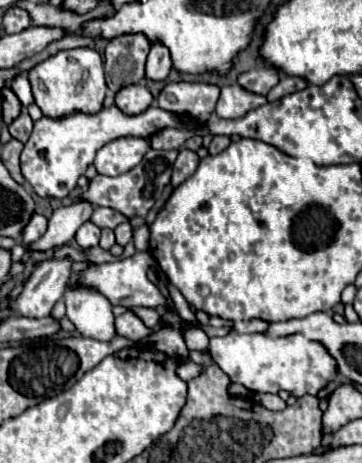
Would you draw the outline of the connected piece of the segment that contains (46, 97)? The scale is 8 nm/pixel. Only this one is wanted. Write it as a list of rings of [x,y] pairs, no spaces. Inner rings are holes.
[[[87,47],[59,51],[57,55],[49,57],[47,61],[35,65],[27,77],[29,77],[31,89],[33,89],[35,105],[49,119],[63,119],[71,113],[93,115],[93,113],[101,111],[101,105],[103,105],[103,99],[107,93],[103,61],[95,49],[87,49]]]

